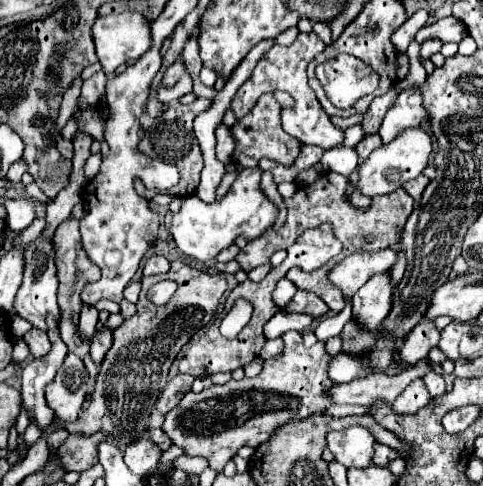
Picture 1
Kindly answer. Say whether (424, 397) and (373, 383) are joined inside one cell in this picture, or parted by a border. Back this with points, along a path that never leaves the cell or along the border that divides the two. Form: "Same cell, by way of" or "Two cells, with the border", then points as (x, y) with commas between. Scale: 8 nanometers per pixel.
Two cells, with the border (392, 405), (394, 403), (394, 400), (396, 400), (396, 398), (406, 389), (406, 386), (410, 385), (410, 382), (413, 382), (418, 378), (423, 378)

